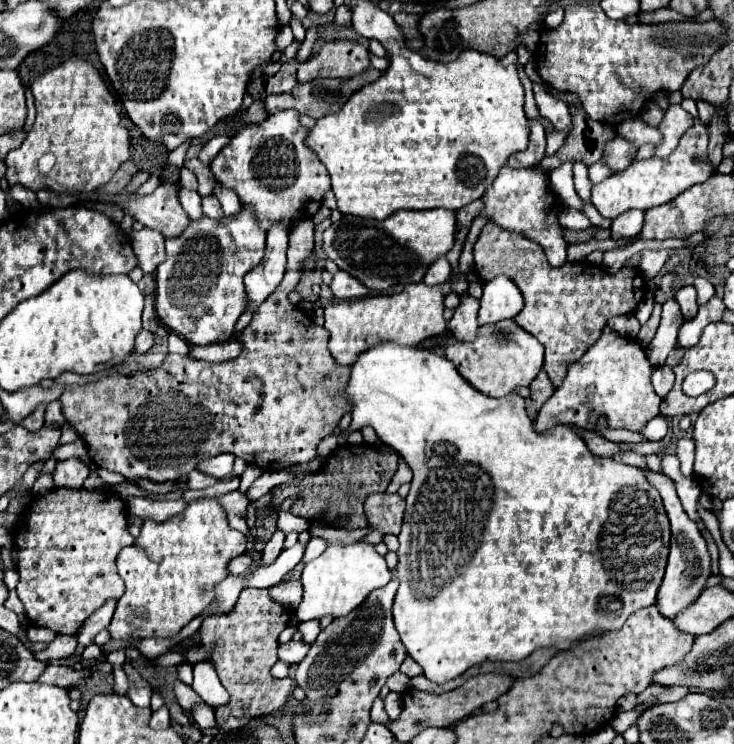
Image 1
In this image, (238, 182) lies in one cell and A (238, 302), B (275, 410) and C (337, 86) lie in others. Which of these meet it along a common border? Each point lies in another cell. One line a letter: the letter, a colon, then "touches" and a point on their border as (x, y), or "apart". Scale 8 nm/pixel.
A: touches (255, 217)
B: touches (297, 222)
C: touches (286, 109)

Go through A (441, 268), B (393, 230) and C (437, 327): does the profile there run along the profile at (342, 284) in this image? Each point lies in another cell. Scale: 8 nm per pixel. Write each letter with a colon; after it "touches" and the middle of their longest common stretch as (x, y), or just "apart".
A: apart
B: touches (358, 279)
C: touches (352, 299)

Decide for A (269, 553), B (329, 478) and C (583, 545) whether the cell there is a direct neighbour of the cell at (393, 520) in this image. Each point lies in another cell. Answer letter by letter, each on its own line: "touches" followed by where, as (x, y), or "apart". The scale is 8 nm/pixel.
A: apart
B: touches (363, 505)
C: touches (402, 517)

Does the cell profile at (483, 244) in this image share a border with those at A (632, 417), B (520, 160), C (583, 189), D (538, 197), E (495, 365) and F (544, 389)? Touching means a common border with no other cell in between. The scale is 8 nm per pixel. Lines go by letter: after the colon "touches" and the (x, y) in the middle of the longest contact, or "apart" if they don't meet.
A: touches (577, 360)
B: apart
C: apart
D: touches (530, 240)
E: touches (534, 338)
F: touches (548, 378)

